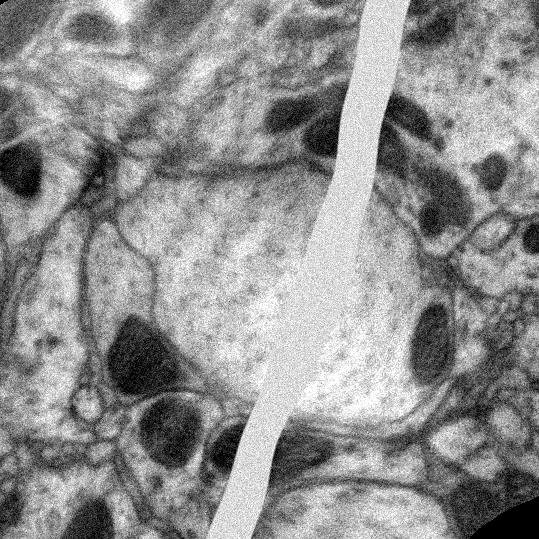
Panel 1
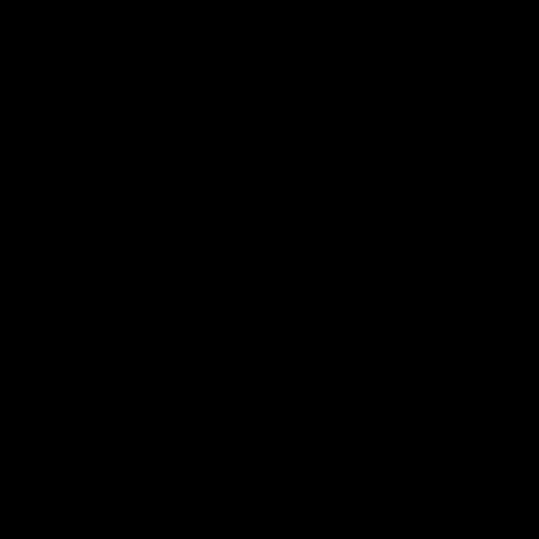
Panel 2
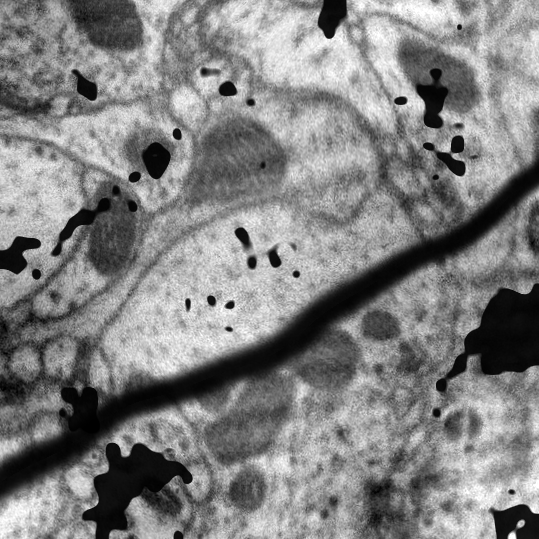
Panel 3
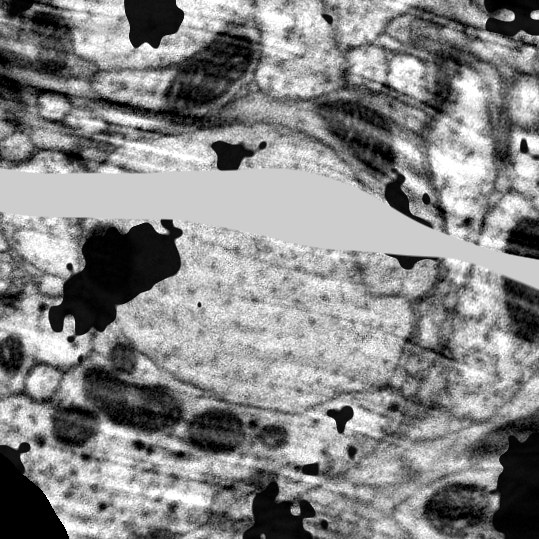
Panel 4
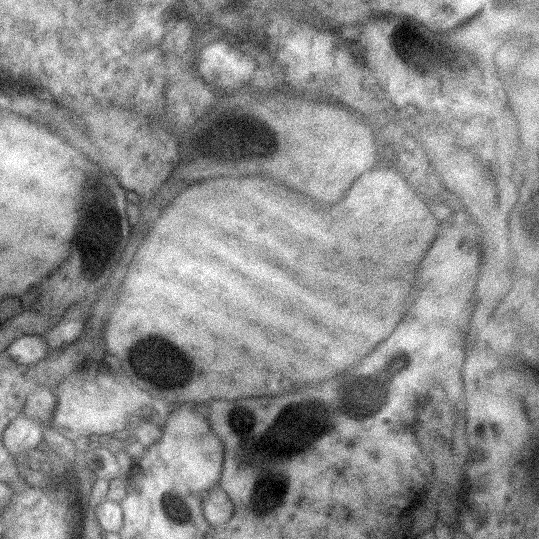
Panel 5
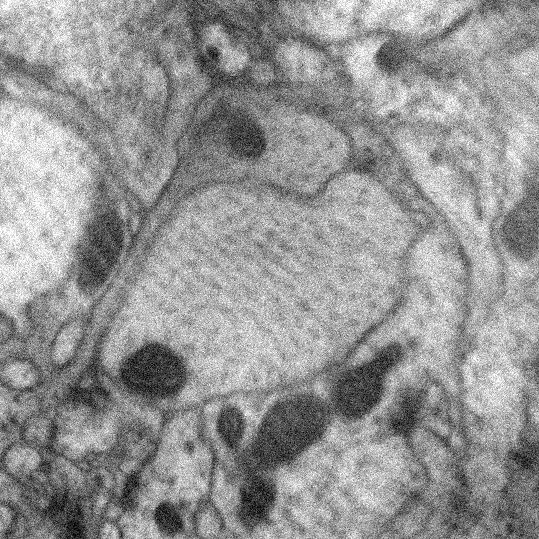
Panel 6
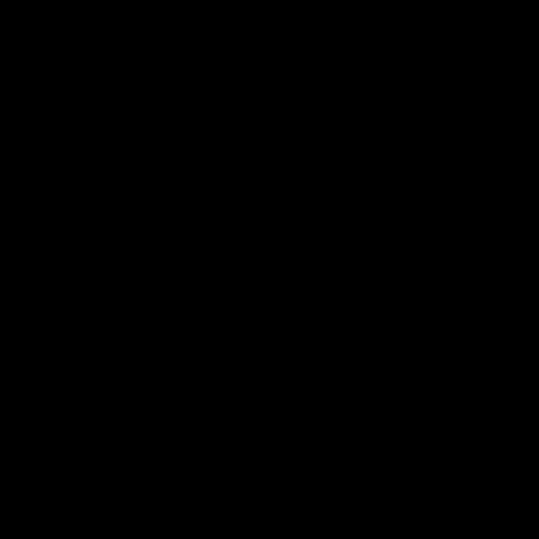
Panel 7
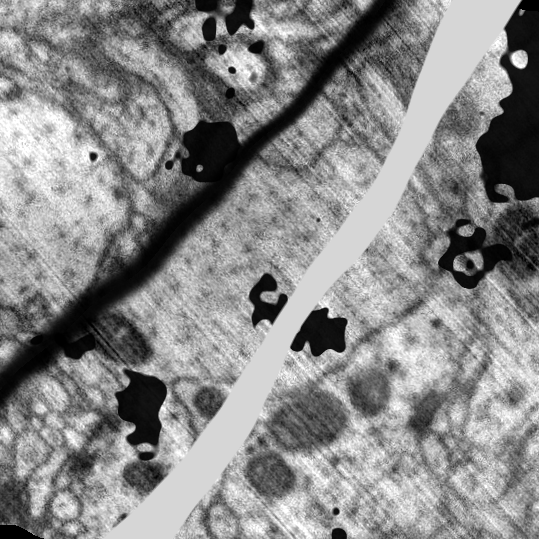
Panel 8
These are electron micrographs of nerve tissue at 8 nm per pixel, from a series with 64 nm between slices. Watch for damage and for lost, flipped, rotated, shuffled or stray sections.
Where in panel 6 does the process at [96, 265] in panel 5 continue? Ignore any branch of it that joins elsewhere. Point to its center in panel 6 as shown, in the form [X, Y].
[108, 243]

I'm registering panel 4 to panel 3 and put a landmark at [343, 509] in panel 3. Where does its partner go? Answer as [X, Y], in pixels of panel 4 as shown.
[114, 524]

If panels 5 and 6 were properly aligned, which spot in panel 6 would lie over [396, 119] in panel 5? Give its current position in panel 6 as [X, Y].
[376, 129]

